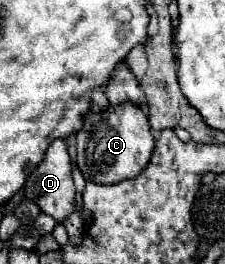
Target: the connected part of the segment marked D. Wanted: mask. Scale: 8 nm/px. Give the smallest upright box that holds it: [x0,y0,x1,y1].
[23,139,75,223]

